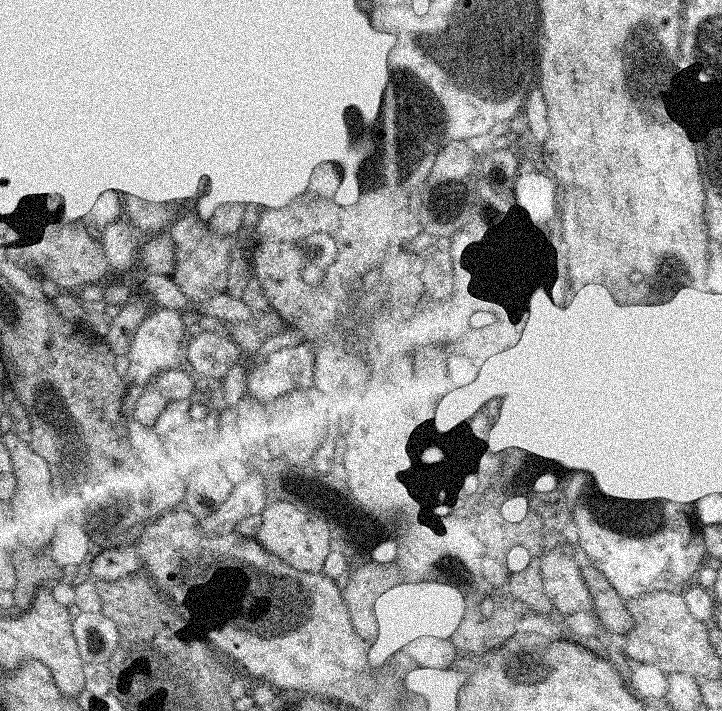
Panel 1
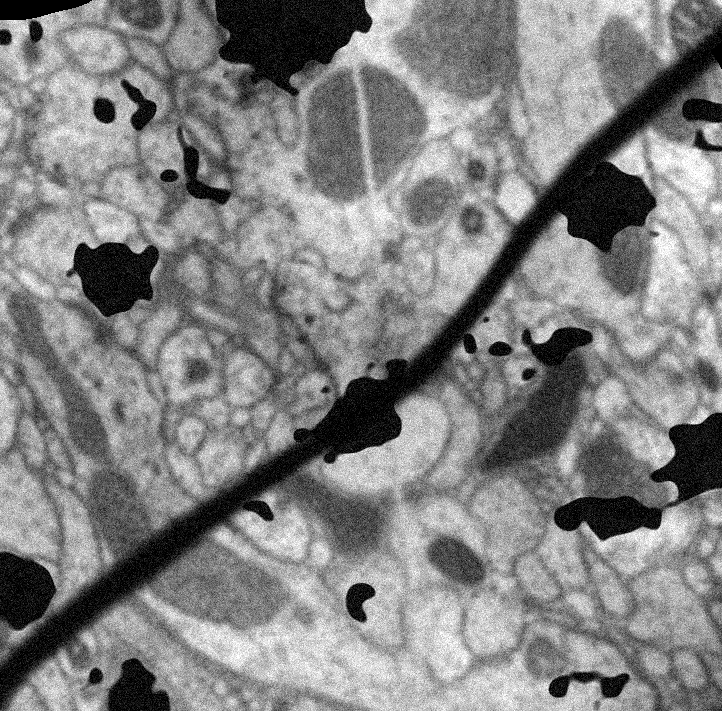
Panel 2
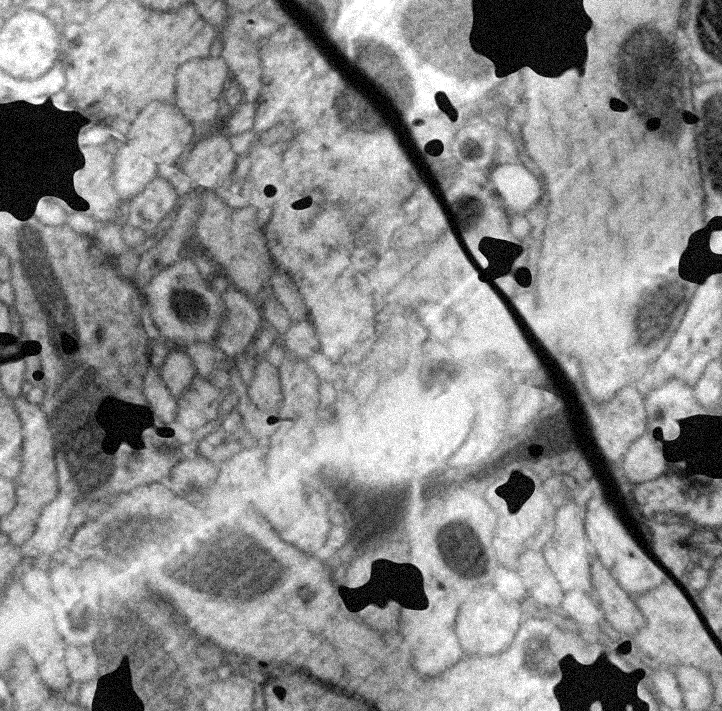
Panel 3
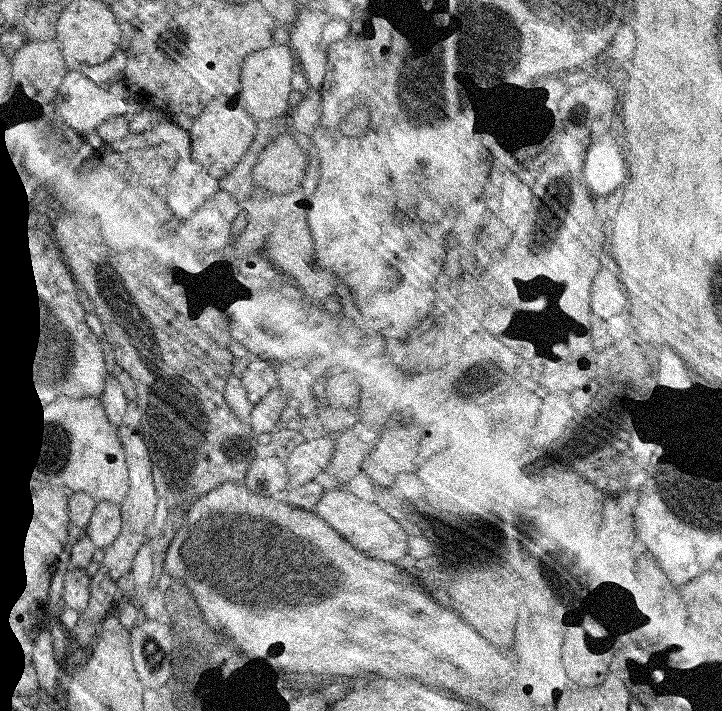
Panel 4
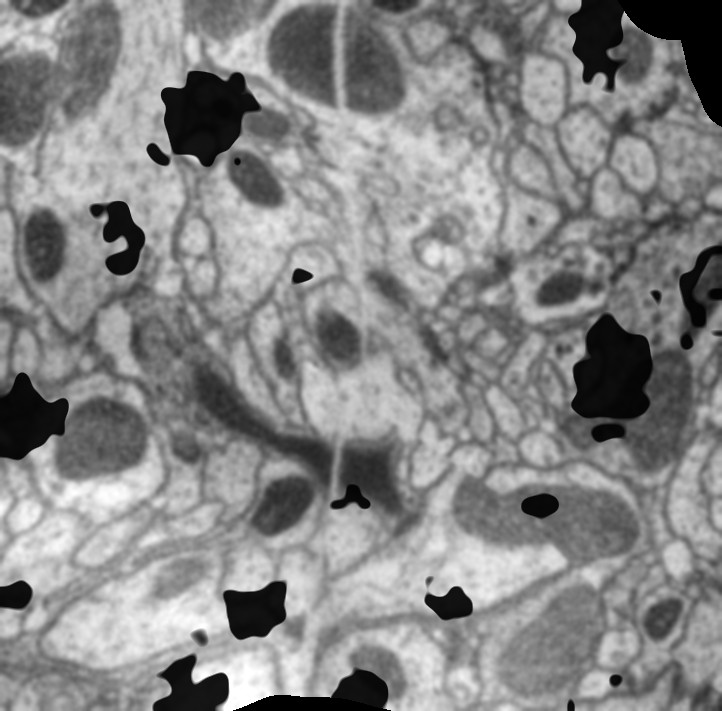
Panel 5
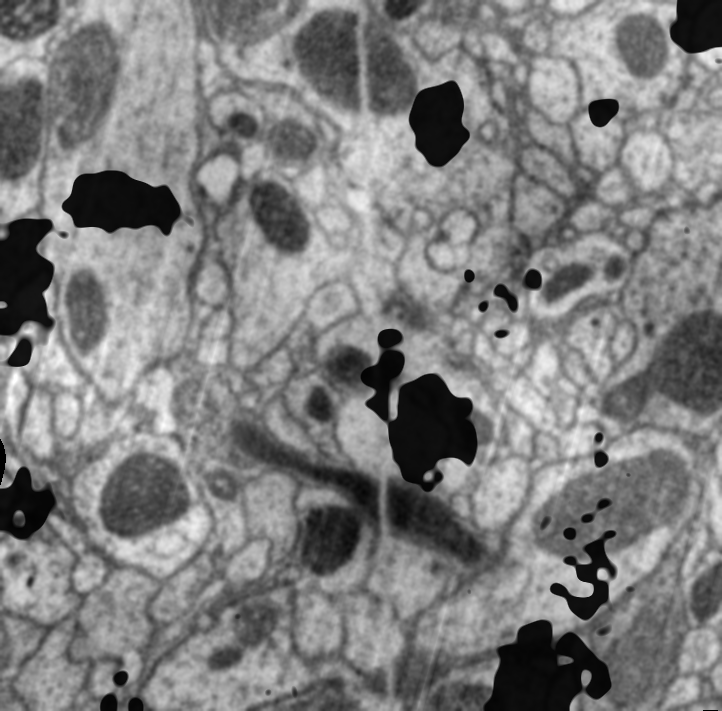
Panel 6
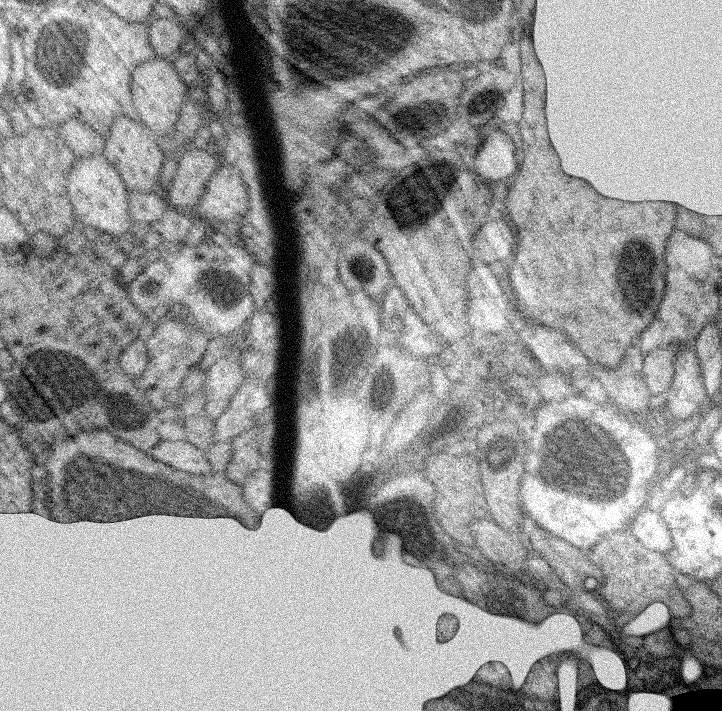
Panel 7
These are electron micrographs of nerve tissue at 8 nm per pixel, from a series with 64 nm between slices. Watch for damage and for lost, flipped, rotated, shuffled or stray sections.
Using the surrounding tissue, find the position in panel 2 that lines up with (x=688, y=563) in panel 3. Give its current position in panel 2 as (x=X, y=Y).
(x=701, y=528)

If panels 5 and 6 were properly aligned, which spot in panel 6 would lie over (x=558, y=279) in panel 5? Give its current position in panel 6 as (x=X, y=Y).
(x=575, y=265)

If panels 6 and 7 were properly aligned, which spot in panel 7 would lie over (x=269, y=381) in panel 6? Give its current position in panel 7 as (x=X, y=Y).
(x=427, y=350)

